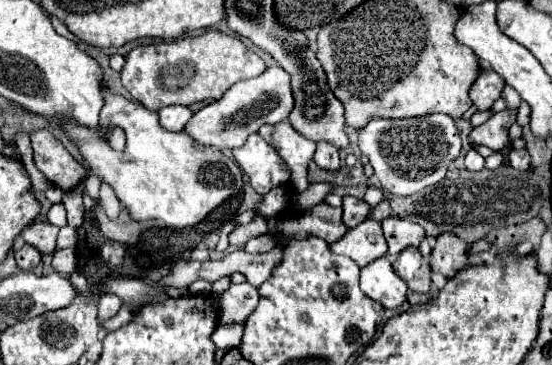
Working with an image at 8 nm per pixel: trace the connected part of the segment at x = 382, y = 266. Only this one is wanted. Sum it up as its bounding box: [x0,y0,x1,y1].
[361,257,407,309]

